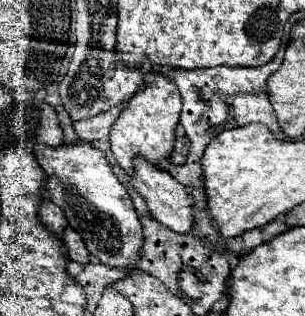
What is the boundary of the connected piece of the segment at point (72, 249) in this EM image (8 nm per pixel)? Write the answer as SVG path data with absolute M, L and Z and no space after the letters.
M68 227L68 229L64 231L62 239L64 239L66 247L68 247L70 259L86 267L86 265L90 263L90 253L88 253L88 249L86 249L86 245L84 245L82 237L80 237L80 235L78 235L78 233L76 233L72 227Z

